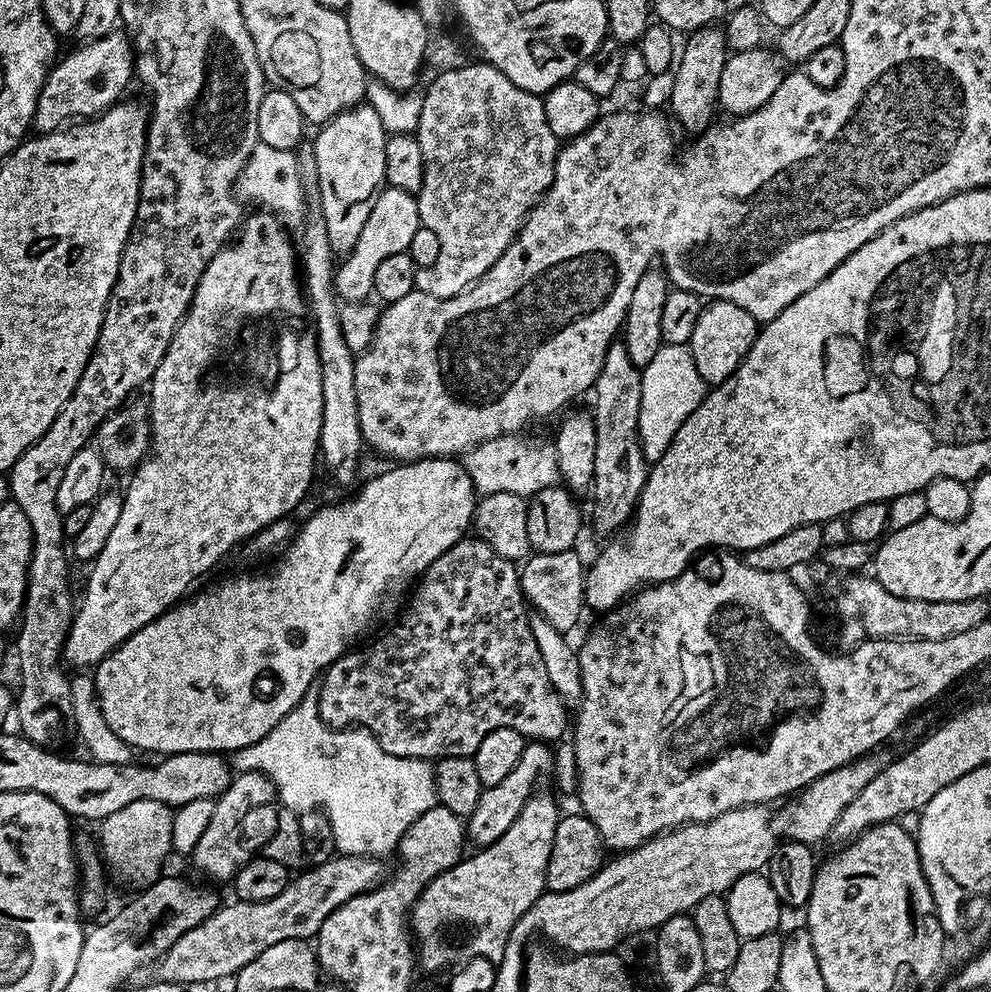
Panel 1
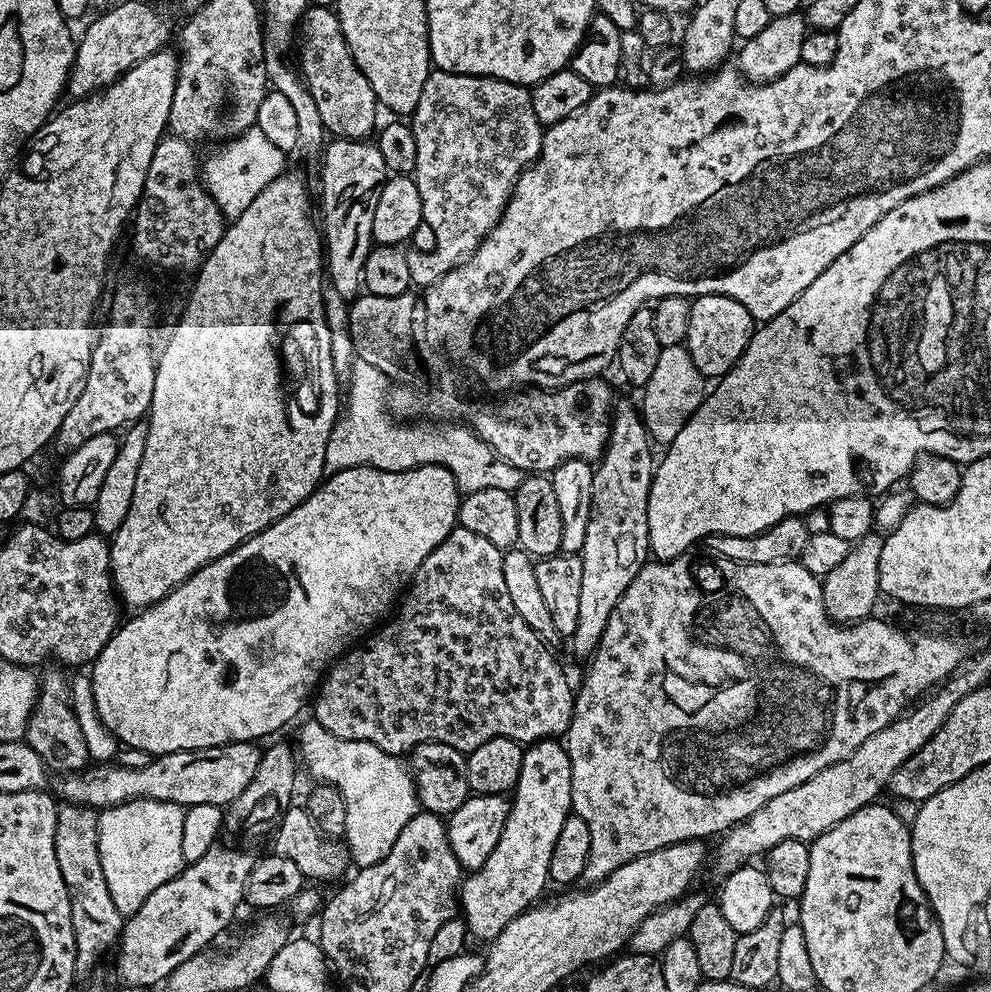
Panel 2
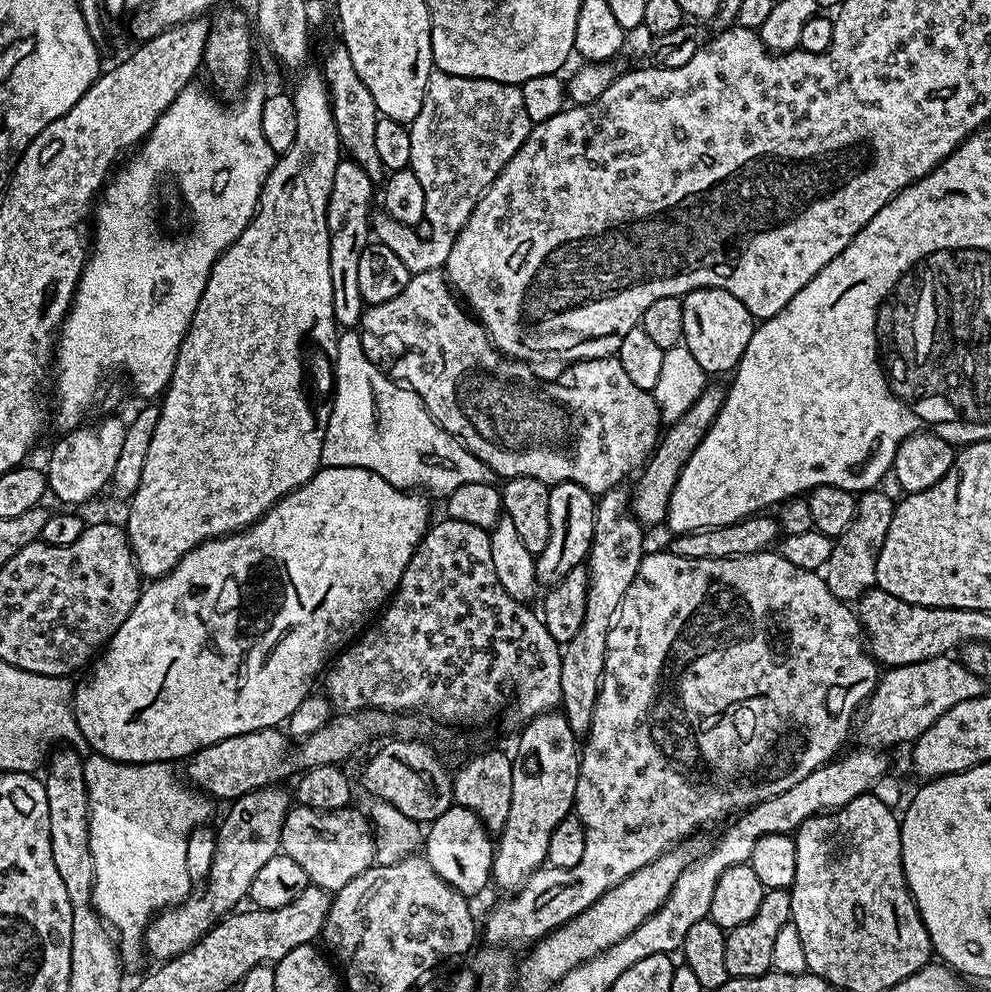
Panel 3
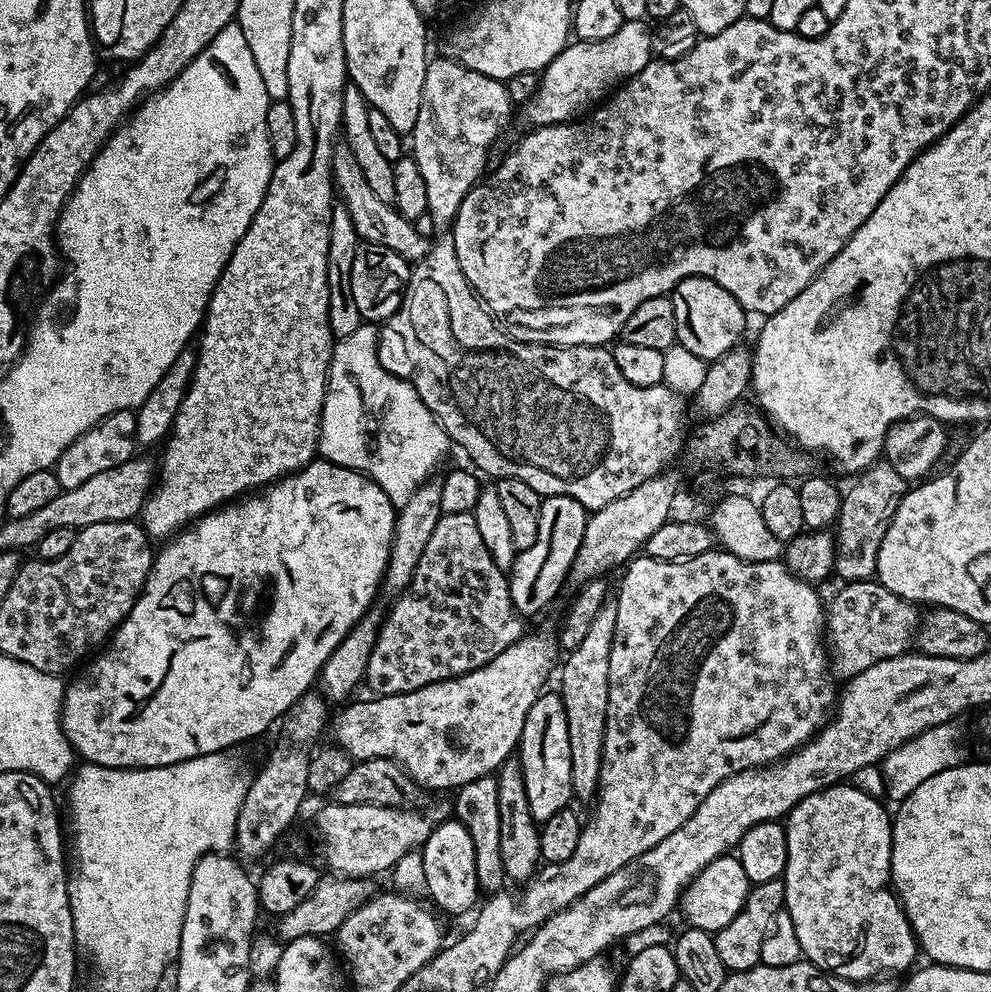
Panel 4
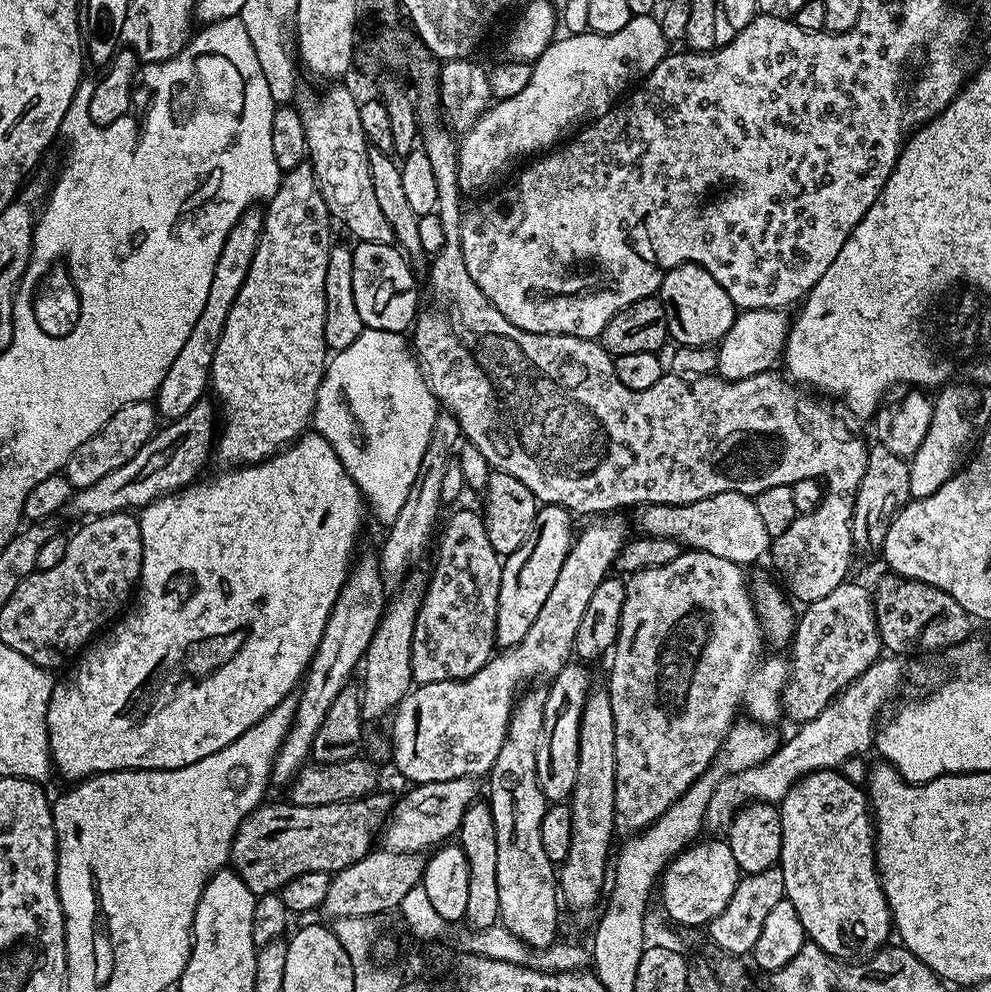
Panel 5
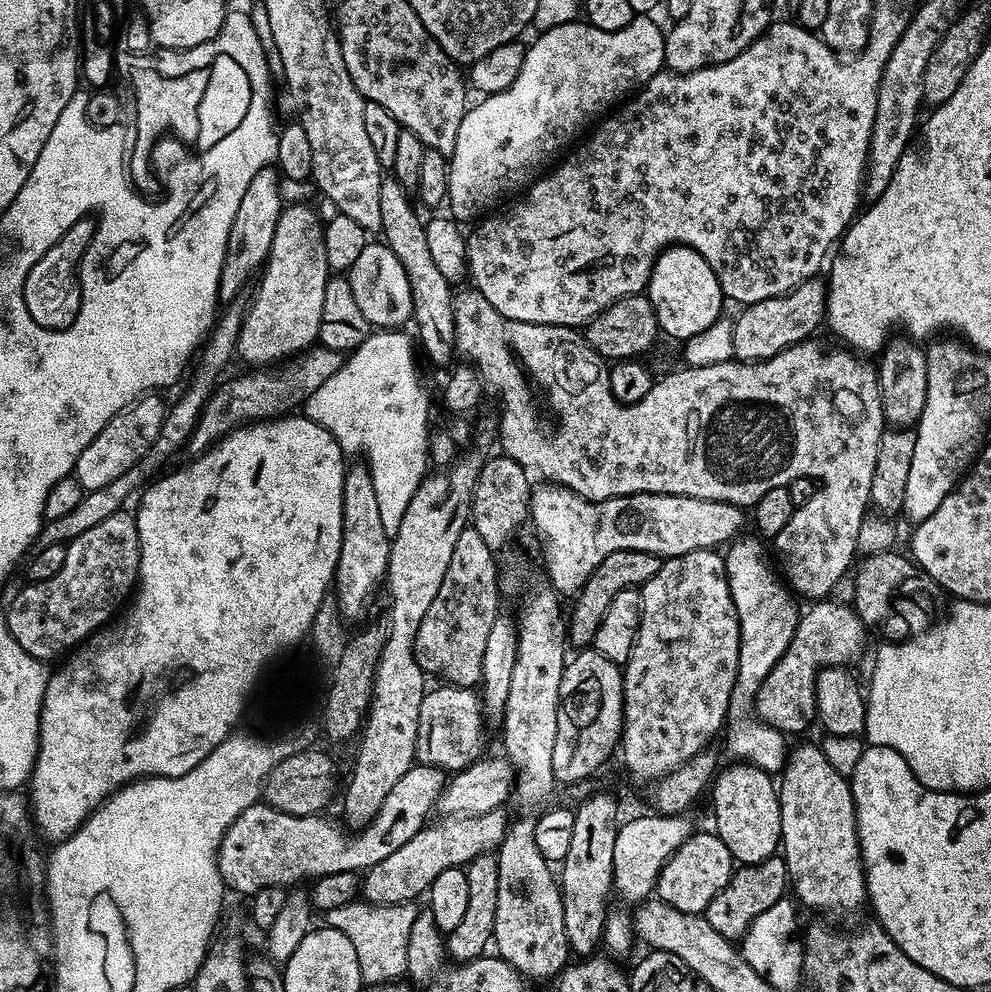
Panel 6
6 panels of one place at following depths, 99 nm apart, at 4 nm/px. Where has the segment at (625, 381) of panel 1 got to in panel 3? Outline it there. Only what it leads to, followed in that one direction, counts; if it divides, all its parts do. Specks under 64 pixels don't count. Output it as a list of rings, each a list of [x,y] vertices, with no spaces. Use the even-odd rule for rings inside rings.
[[[627,487],[611,488],[596,500],[596,532],[592,536],[592,548],[588,552],[588,589],[586,590],[586,618],[570,642],[563,645],[562,658],[562,711],[570,730],[577,737],[588,735],[594,706],[600,693],[606,662],[606,638],[616,617],[622,594],[634,582],[640,560],[646,555],[644,532],[639,520],[630,511],[630,492]]]

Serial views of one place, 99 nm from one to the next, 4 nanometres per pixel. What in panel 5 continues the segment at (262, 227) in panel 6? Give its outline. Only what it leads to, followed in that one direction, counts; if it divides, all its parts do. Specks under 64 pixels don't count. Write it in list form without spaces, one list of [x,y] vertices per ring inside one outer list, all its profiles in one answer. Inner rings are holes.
[[[253,206],[240,215],[238,222],[234,222],[234,230],[226,234],[226,246],[222,246],[222,254],[218,254],[214,278],[210,282],[210,294],[206,294],[206,306],[202,306],[198,322],[194,322],[186,343],[182,345],[182,350],[178,350],[178,358],[170,362],[170,370],[166,370],[166,378],[162,378],[156,391],[154,403],[161,421],[171,422],[182,418],[182,414],[190,414],[194,405],[205,399],[210,388],[214,350],[218,350],[222,326],[226,326],[226,314],[230,314],[230,306],[234,306],[234,298],[246,280],[246,270],[250,270],[250,262],[254,262],[254,250],[258,250],[263,229],[264,208]]]

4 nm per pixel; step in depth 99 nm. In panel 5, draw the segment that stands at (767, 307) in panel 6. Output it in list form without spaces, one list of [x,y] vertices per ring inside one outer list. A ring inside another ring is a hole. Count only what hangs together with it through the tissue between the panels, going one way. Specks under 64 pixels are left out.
[[[750,308],[741,311],[730,330],[726,330],[724,337],[718,341],[715,375],[722,380],[741,380],[754,374],[773,371],[788,341],[788,314],[778,308]]]

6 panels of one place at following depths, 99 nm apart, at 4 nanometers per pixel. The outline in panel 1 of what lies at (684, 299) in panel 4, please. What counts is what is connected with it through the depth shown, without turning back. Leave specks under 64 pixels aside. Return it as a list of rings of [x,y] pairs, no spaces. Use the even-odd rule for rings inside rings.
[[[712,300],[709,305],[709,308],[708,305],[701,307],[690,347],[694,366],[698,366],[698,374],[705,385],[715,386],[730,378],[746,358],[750,346],[756,341],[758,321],[742,310],[742,306],[734,306],[729,300]]]

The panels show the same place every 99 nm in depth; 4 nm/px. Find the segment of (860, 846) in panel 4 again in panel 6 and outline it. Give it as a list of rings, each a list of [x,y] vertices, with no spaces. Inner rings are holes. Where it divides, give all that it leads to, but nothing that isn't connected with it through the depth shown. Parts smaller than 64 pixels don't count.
[[[800,744],[791,749],[788,759],[785,760],[782,771],[778,776],[778,791],[780,794],[780,813],[782,814],[782,834],[780,842],[782,845],[782,855],[786,866],[788,867],[788,878],[790,881],[791,891],[796,891],[795,899],[805,904],[808,908],[817,908],[820,912],[856,912],[860,907],[866,904],[866,889],[864,886],[864,863],[860,857],[860,839],[856,829],[856,803],[852,797],[852,785],[849,777],[838,774],[834,766],[826,758],[823,747],[817,744]]]

